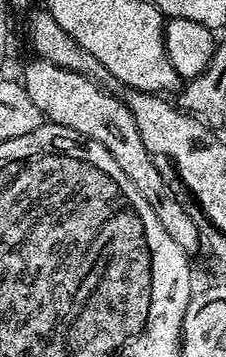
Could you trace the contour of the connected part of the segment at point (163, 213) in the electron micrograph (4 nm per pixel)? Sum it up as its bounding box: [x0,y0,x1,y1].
[20,59,204,255]

